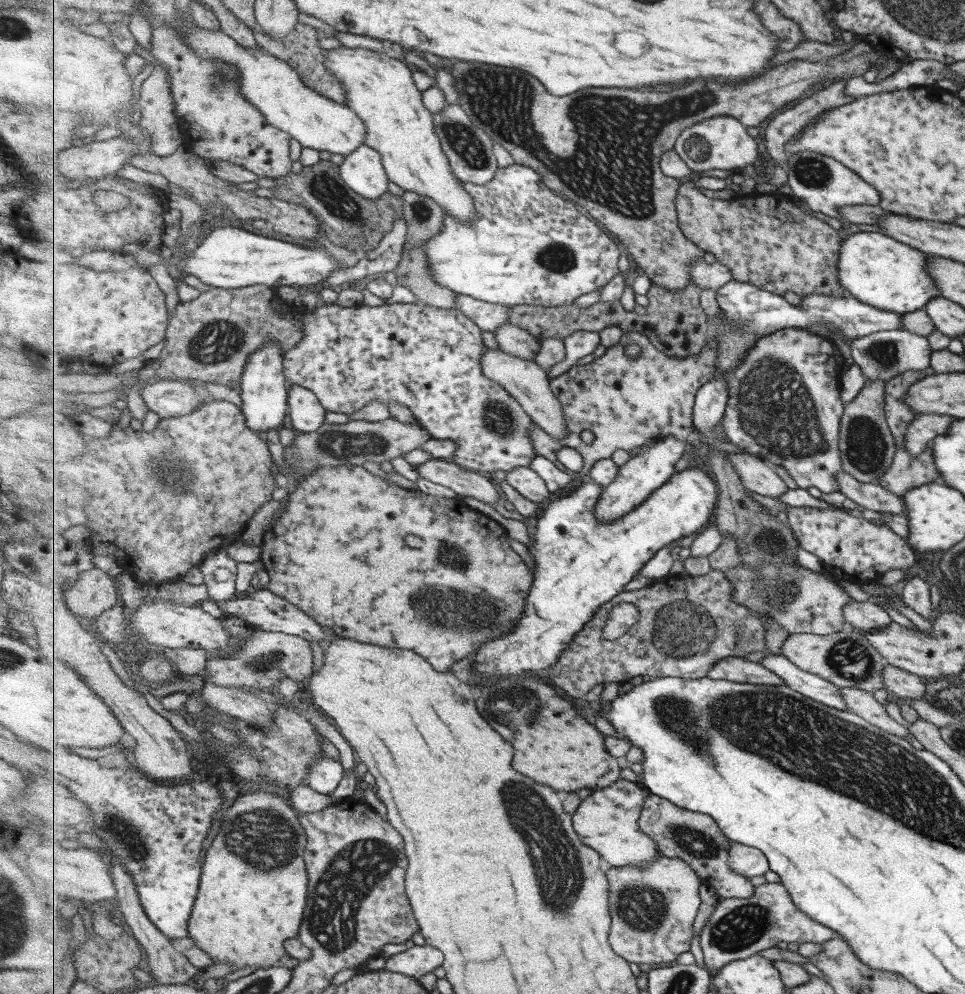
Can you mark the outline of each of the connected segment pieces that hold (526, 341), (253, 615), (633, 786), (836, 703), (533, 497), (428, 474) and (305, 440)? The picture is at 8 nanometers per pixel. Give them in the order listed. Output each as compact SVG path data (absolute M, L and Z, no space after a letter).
M511 322L499 326L495 332L495 338L499 348L527 360L534 360L542 347L542 341L538 337L532 336L527 330L519 328Z
M259 588L248 593L248 596L242 599L232 599L229 601L215 602L218 608L226 616L233 616L242 619L250 624L254 629L268 630L271 632L284 632L285 634L292 634L310 640L311 642L321 642L321 640L328 640L333 642L340 637L333 633L331 637L325 634L325 628L319 624L312 616L299 609L289 601L285 601L282 596L271 592L269 589Z
M619 779L609 788L603 788L591 798L583 800L583 804L573 815L578 835L587 845L599 852L607 867L646 867L663 856L654 837L643 832L639 824L649 795L649 790L641 783Z
M769 650L769 653L760 662L775 672L775 674L782 676L783 680L786 680L786 684L791 688L811 697L811 700L818 701L828 707L846 710L845 703L838 691L839 687L811 674L811 672L801 670L783 653L773 653Z
M519 466L509 471L506 474L506 480L517 492L532 502L539 503L551 496L545 480L530 467Z
M435 458L415 467L415 470L425 479L451 488L461 498L471 497L493 508L500 499L491 476L466 469L454 462Z
M392 416L375 422L367 420L352 420L347 424L325 422L315 432L299 433L294 443L284 449L285 464L280 472L283 472L289 480L302 484L307 477L315 475L319 469L323 469L323 466L363 466L365 462L380 465L421 448L431 438L430 432L421 425L405 424Z

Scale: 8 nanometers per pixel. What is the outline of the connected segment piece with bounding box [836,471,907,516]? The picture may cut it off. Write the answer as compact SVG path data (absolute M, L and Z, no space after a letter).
M843 471L839 472L836 480L839 485L838 492L864 509L879 513L887 511L903 516L906 513L907 507L903 503L903 498L891 495L889 491L879 487L878 484L858 482Z

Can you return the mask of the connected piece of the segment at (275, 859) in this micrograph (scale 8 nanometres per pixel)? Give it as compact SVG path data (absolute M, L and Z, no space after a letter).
M265 790L241 793L224 811L220 831L213 839L207 851L207 860L203 863L199 896L189 918L191 940L214 963L235 965L235 971L247 966L259 970L276 967L287 956L286 941L298 938L309 896L309 878L304 860L308 836L301 823L297 811L285 802L285 798Z

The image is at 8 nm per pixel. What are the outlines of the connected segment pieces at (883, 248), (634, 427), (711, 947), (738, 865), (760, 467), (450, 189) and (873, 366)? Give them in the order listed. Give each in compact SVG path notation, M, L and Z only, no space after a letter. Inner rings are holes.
M880 232L852 233L839 252L837 265L841 287L849 296L867 306L902 315L921 309L929 299L938 295L936 286L926 273L927 258L931 256Z
M644 332L624 333L616 345L606 349L603 356L586 365L575 365L565 374L551 379L551 386L563 407L569 434L556 439L533 422L530 438L534 441L537 454L577 479L590 475L596 463L611 458L617 450L633 452L668 436L687 440L694 427L694 406L699 389L716 378L719 357L718 334L715 338L709 338L698 355L672 357L662 353ZM629 343L639 344L643 348L642 354L630 358L626 353ZM583 430L593 433L592 443L581 440L580 432ZM563 447L576 448L584 456L584 468L579 473L570 471L559 462L558 450Z
M764 883L755 887L755 894L751 898L721 899L714 915L708 920L700 934L700 947L702 949L704 963L712 973L723 970L727 964L735 960L744 960L759 954L765 950L776 948L780 942L785 943L826 943L836 936L830 928L810 919L807 914L798 909L785 884Z
M734 840L730 845L729 864L737 874L749 877L763 876L769 872L770 860L762 850Z
M743 452L731 453L730 458L749 491L778 501L789 492L785 480L761 457Z
M344 46L329 50L327 67L342 80L348 98L346 104L363 118L367 125L366 145L383 155L391 182L405 191L435 199L445 213L463 222L472 221L478 215L473 197L454 175L435 129L434 115L426 107L424 93L413 80L414 68L392 54Z
M901 329L881 330L867 336L860 336L847 342L849 356L859 366L865 381L887 381L905 371L923 371L930 361L932 350L924 336Z

